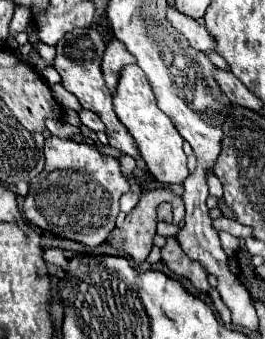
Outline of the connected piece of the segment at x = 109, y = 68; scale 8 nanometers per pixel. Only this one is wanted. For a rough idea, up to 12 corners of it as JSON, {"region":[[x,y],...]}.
{"region":[[110,41],[102,59],[102,73],[114,93],[120,73],[136,63],[126,45]]}

